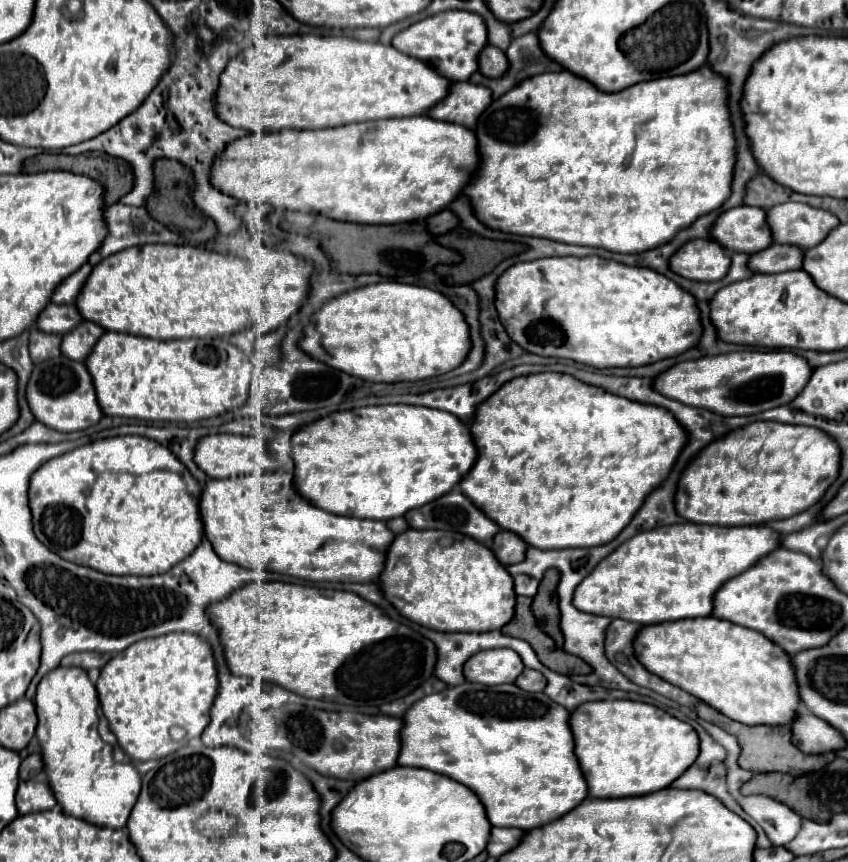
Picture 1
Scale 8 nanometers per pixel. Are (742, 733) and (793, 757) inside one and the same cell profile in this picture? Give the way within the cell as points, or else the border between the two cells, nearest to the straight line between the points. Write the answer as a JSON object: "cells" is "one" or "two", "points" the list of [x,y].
{"cells":"one","points":[[768,748]]}

